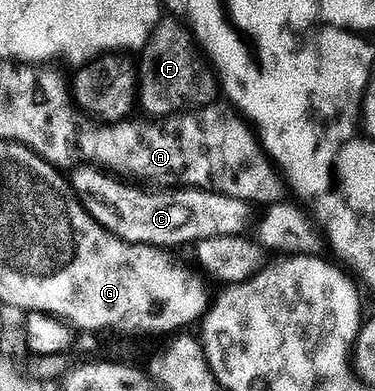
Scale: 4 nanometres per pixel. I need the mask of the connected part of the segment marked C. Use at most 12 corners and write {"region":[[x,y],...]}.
{"region":[[93,167],[85,208],[162,249],[243,235],[252,206],[197,188],[139,191]]}

